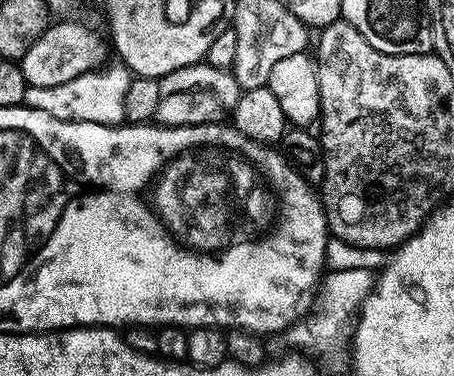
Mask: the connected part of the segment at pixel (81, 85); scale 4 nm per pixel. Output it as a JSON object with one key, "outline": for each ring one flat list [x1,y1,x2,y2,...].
{"outline":[[114,65,108,70,91,69,87,74,77,76,65,84,57,84,53,88,30,87,25,92,25,103,32,110,49,112,49,116,57,116,57,120,92,122,106,126,120,125,124,121,125,94,129,92,129,84,133,75,126,66]]}

